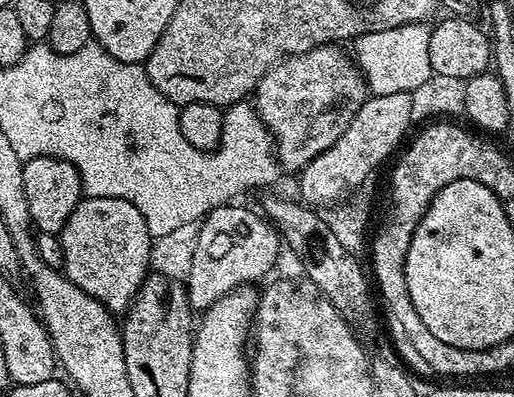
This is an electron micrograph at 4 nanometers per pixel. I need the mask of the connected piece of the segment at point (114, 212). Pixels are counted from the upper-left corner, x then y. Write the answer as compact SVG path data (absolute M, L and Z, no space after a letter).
M84 197L75 206L58 240L63 249L63 270L71 266L69 281L97 299L112 315L132 309L131 297L144 289L147 272L152 269L153 243L145 216L133 204L120 198Z

